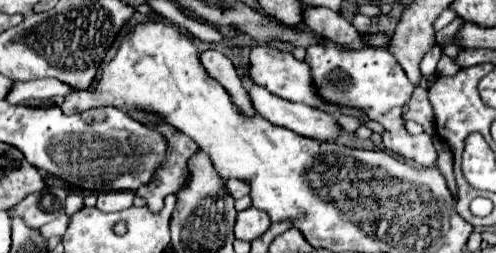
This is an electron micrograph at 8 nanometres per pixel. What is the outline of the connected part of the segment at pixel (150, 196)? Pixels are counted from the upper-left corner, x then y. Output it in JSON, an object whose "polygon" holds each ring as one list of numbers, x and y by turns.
{"polygon":[[156,122,146,126,164,136,164,140,168,142,168,150,166,150,164,162,156,168,152,180,140,186,134,194,144,198,146,208,152,208,152,212,160,212,160,208,164,206,162,202,164,196,176,194,180,188,184,188,184,184,188,184,188,176,190,176,188,160,200,148,196,146,192,138,184,136,180,130,176,130,168,122]]}

